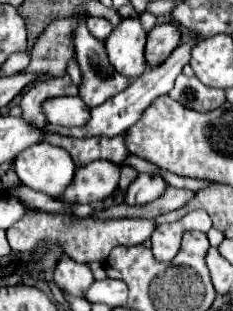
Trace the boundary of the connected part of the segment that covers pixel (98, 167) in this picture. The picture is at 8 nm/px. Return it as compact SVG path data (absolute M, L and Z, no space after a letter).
M92 161L76 169L70 187L58 197L64 203L98 203L118 189L120 167L112 161Z

